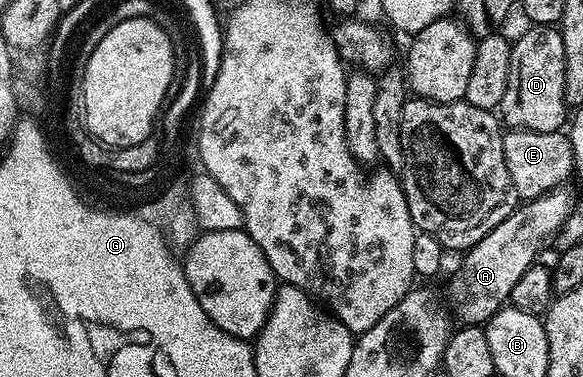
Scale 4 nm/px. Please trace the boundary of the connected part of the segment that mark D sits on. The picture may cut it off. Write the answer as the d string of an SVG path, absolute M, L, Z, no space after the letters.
M533 25L528 29L513 43L511 73L507 77L507 93L503 93L499 118L506 128L515 131L555 133L567 123L563 37L553 25Z

